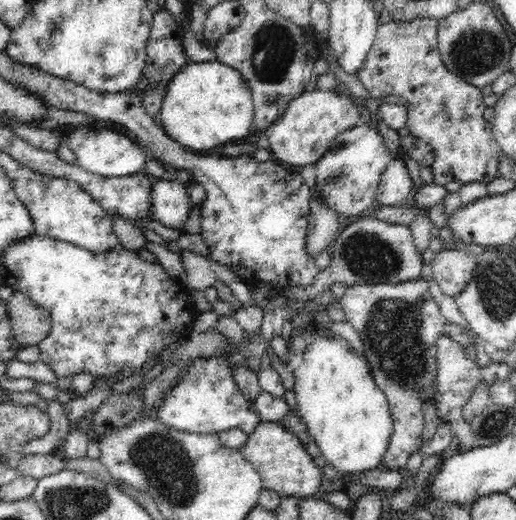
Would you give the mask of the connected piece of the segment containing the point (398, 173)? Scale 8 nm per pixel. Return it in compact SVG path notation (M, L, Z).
M405 158L390 159L380 177L375 198L381 206L405 205L412 184Z

